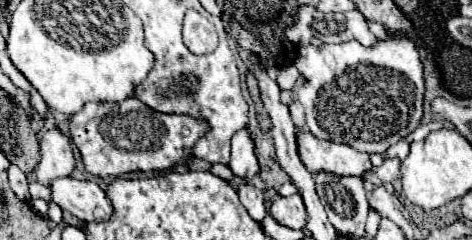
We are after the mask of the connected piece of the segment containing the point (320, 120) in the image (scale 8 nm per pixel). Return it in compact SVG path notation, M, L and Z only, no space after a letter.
M389 34L385 40L377 40L377 46L361 46L357 40L305 46L297 54L295 68L301 74L297 82L297 98L305 108L307 128L321 140L349 144L367 154L383 154L389 146L411 134L423 118L423 64L415 40L407 34Z

